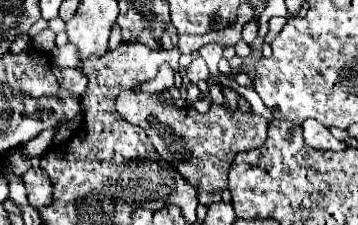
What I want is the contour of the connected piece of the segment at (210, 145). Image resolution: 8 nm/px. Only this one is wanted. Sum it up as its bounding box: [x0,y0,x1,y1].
[116,87,268,205]

